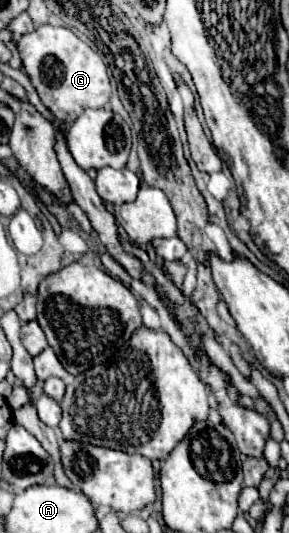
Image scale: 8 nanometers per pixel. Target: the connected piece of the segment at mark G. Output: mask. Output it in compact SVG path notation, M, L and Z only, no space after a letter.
M42 24L34 32L24 34L16 48L20 52L24 72L32 80L44 106L62 122L72 124L86 108L104 108L110 100L112 86L102 58L82 42L70 28Z

